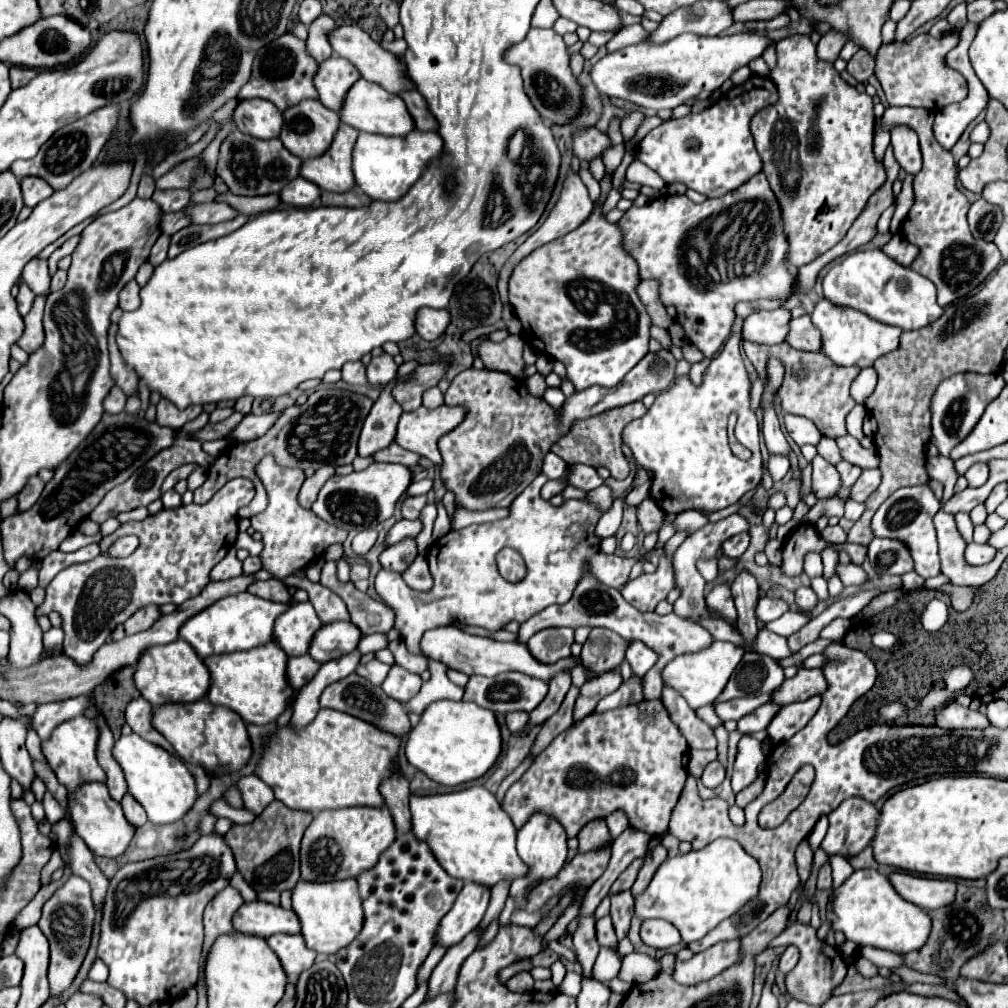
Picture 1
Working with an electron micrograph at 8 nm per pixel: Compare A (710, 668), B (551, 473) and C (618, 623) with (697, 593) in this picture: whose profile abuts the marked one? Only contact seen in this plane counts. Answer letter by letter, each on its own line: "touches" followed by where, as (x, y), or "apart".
A: touches (730, 642)
B: apart
C: touches (695, 622)

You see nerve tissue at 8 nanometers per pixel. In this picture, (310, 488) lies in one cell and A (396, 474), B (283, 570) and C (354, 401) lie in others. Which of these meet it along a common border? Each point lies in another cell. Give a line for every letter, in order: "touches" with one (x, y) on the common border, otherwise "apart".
A: touches (320, 489)
B: touches (297, 496)
C: touches (325, 465)

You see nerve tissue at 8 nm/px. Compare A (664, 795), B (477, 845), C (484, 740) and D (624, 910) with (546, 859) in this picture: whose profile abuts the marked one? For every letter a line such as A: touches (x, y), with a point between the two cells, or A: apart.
A: touches (552, 816)
B: touches (520, 860)
C: apart
D: apart

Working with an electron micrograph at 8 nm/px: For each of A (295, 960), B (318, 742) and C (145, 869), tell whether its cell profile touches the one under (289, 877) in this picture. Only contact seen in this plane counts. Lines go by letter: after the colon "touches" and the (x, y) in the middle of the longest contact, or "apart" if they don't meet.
A: apart
B: touches (292, 807)
C: touches (231, 851)

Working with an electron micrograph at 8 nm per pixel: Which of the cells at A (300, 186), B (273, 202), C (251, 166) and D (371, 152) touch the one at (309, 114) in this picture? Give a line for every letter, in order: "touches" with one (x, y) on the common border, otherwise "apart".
A: apart
B: apart
C: touches (289, 150)
D: apart

